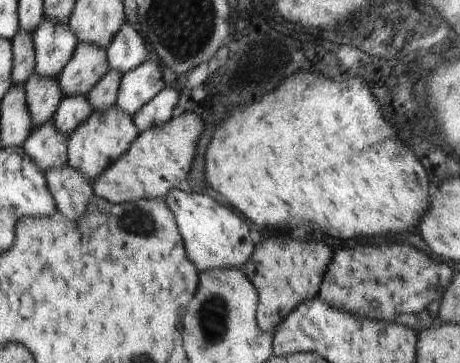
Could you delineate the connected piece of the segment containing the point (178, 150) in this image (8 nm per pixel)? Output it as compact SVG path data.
M183 113L164 125L141 132L129 150L105 169L95 182L91 182L95 195L113 204L165 197L171 189L179 187L179 181L183 181L189 175L197 137L201 137L201 133L201 117L197 117L195 113Z

